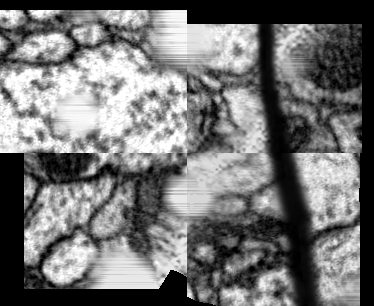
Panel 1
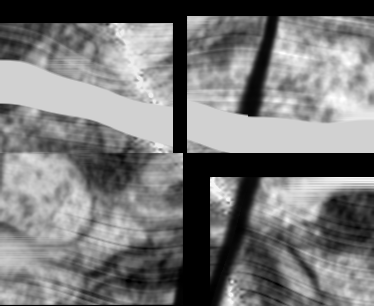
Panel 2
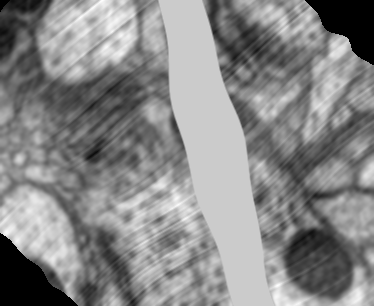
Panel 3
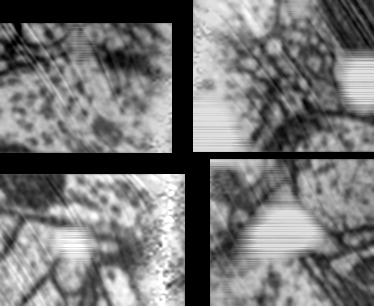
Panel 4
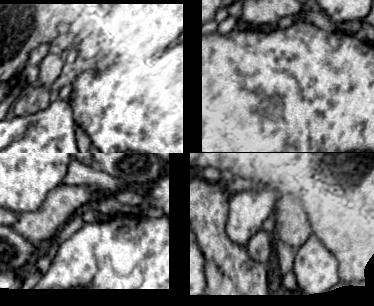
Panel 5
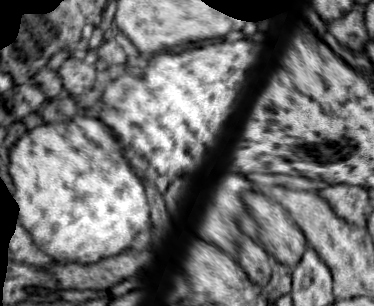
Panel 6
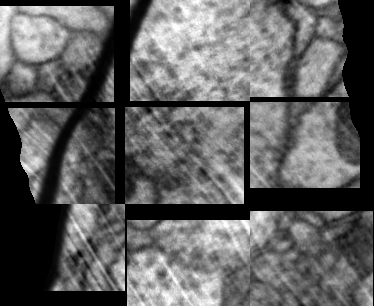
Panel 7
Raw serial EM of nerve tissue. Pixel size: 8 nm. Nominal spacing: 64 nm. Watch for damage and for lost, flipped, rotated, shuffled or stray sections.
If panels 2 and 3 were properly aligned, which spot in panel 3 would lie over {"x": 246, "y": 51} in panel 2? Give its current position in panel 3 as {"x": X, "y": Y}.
{"x": 127, "y": 247}

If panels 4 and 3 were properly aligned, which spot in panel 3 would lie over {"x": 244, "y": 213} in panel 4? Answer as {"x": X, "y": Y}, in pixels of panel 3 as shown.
{"x": 238, "y": 70}

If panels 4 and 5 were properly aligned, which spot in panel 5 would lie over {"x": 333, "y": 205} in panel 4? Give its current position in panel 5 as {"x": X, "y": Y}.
{"x": 22, "y": 179}

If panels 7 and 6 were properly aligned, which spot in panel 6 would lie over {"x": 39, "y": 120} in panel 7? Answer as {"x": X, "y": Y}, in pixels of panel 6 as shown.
{"x": 240, "y": 304}

